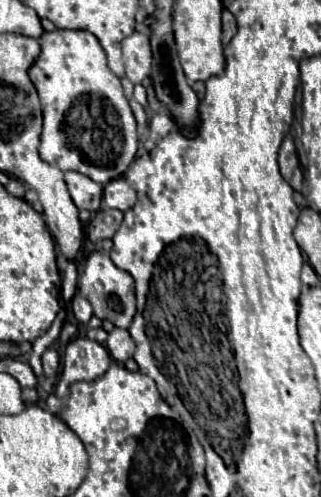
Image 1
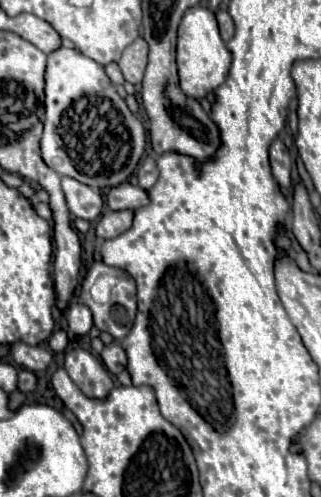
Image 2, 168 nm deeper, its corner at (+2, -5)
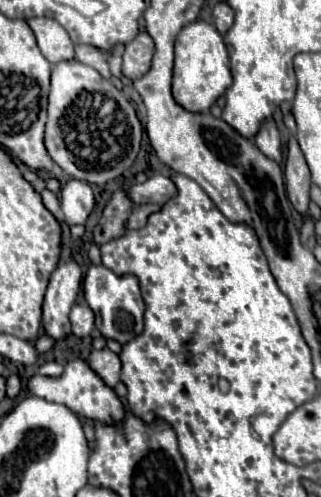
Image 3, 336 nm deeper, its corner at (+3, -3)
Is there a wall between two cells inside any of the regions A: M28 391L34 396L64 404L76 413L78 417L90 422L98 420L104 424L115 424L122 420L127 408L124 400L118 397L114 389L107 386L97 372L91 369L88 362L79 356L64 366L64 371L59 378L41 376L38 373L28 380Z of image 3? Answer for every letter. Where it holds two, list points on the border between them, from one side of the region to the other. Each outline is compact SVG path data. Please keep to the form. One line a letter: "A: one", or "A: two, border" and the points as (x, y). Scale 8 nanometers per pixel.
A: one

